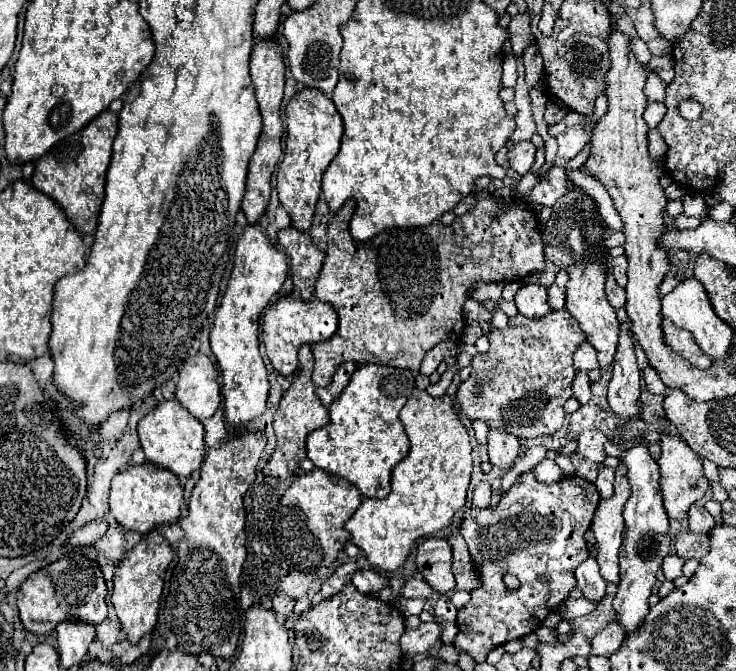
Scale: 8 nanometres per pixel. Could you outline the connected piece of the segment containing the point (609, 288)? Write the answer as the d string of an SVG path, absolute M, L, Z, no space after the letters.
M612 272L608 274L608 280L606 280L606 294L608 294L608 300L610 304L618 310L618 308L624 308L624 302L626 302L626 294L624 294L624 288L620 288L616 284L616 280L612 278Z

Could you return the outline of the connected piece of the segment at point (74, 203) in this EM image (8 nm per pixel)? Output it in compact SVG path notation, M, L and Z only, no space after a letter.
M104 110L82 130L64 138L52 150L36 160L32 184L46 196L60 202L66 216L72 220L78 232L90 234L96 230L100 206L104 200L104 182L106 168L112 156L112 142L118 132L118 116L112 110Z

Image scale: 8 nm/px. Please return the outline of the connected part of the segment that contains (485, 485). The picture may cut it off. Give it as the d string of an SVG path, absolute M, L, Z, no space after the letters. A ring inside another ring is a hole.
M482 480L476 488L474 488L474 498L472 498L472 504L478 506L478 508L486 508L490 506L490 482L488 480Z

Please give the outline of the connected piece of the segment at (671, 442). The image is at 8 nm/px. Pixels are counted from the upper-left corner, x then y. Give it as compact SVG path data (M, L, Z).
M670 432L660 434L660 448L662 454L658 458L660 466L660 490L664 498L664 508L672 520L684 520L688 514L688 508L704 496L704 492L710 488L708 478L702 472L702 462L696 452L690 450L690 446L680 438Z

